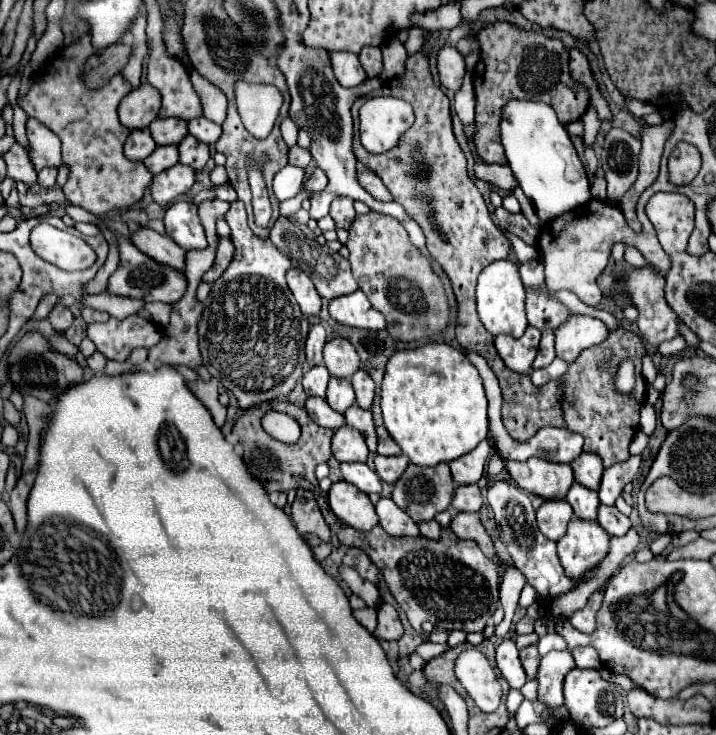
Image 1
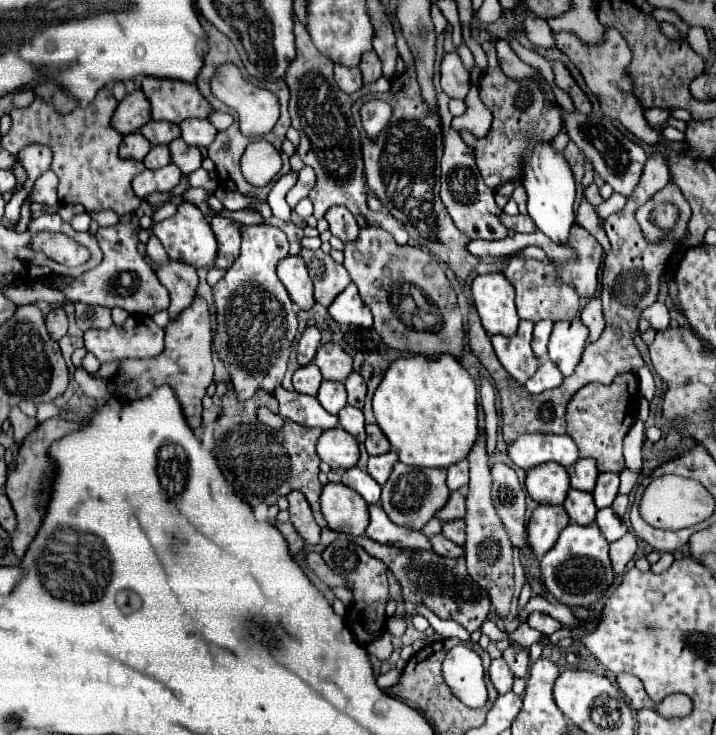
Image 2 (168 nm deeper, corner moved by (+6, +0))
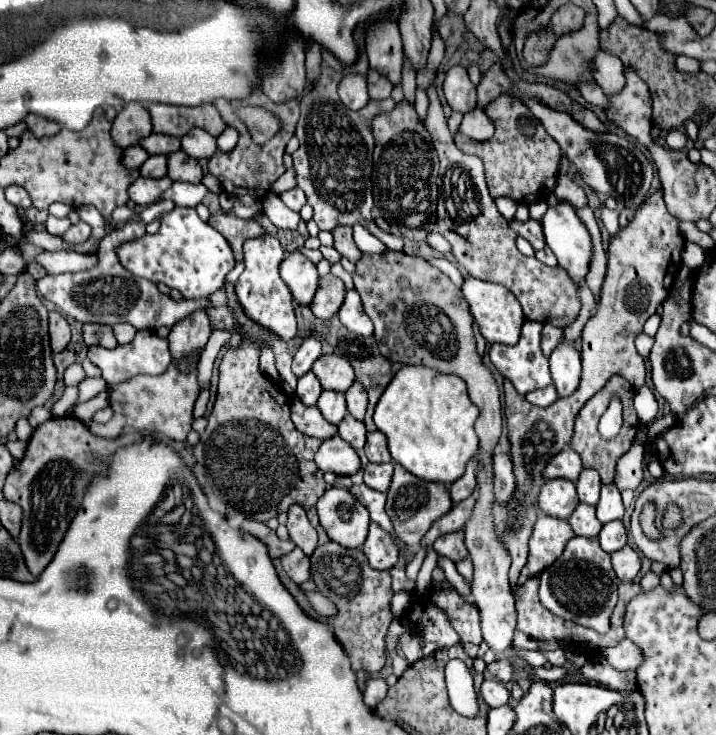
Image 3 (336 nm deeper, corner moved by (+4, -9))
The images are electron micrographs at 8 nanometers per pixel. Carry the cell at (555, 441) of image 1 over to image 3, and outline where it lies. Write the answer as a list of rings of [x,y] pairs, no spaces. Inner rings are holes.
[[[562,449],[556,457],[552,457],[552,461],[548,461],[548,465],[544,467],[544,479],[554,479],[554,477],[564,477],[570,481],[576,481],[580,471],[584,469],[580,457],[570,449]]]

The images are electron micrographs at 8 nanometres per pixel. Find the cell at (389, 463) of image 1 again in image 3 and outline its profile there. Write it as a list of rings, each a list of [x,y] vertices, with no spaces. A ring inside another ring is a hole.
[[[368,463],[364,467],[364,483],[376,491],[386,491],[392,479],[392,471],[394,471],[392,463],[382,463],[382,465]]]

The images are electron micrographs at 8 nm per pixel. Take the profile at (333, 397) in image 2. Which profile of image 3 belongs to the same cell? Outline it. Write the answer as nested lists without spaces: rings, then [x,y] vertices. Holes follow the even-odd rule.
[[[322,391],[316,407],[324,415],[324,419],[330,421],[332,425],[338,425],[338,421],[348,413],[344,393],[336,393],[336,391]]]

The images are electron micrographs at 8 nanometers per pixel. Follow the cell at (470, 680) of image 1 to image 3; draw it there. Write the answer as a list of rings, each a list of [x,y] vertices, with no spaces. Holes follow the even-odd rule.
[[[452,659],[446,665],[446,687],[450,705],[456,713],[464,717],[476,717],[478,695],[474,691],[474,677],[464,661]]]

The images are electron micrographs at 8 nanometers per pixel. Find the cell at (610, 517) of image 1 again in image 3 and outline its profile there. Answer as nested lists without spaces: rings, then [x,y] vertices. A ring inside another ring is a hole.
[[[612,521],[612,523],[606,523],[598,535],[600,539],[600,545],[606,553],[614,553],[618,549],[622,549],[626,545],[626,529],[624,529],[624,523],[622,521]]]

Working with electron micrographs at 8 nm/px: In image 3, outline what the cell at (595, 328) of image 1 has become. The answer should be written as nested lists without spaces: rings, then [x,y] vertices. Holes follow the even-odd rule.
[[[566,339],[560,341],[550,355],[550,371],[560,397],[572,395],[576,391],[582,375],[582,357],[574,343],[568,343]]]

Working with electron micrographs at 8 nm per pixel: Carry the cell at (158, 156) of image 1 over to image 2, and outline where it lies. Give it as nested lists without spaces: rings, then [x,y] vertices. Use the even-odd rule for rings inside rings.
[[[152,146],[152,150],[144,156],[144,166],[150,168],[150,170],[156,170],[156,168],[162,168],[166,164],[170,164],[170,152],[168,152],[168,146]]]

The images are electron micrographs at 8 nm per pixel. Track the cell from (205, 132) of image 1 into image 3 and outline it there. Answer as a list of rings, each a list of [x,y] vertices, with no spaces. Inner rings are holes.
[[[192,129],[182,137],[182,151],[194,159],[202,159],[202,157],[210,159],[218,151],[216,137],[212,137],[204,129]]]

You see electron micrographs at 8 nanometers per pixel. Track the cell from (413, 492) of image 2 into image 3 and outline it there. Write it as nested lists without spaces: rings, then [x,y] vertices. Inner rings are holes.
[[[394,463],[394,477],[388,489],[388,501],[386,501],[386,513],[392,519],[396,539],[406,545],[408,549],[418,549],[422,537],[428,533],[430,525],[446,515],[452,509],[452,497],[450,491],[442,483],[422,481],[420,477],[408,473],[400,463]]]

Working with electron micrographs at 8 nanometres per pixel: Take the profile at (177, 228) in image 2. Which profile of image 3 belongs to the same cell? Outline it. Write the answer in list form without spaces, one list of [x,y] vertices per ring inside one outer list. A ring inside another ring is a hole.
[[[174,207],[166,213],[156,235],[146,233],[140,241],[120,245],[118,259],[134,275],[178,289],[184,299],[200,299],[218,291],[224,285],[226,273],[234,267],[234,255],[228,241],[190,207]]]

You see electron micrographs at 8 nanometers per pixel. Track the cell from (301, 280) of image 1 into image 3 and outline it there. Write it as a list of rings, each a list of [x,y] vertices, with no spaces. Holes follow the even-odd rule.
[[[300,251],[286,255],[280,263],[280,277],[288,285],[296,305],[308,307],[312,303],[318,289],[318,271],[308,257],[304,257]]]

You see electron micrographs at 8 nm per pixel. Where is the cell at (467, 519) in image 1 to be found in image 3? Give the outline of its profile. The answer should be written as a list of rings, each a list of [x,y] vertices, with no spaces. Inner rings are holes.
[[[454,531],[454,533],[446,533],[442,537],[438,537],[434,541],[434,551],[442,557],[448,557],[452,561],[460,561],[464,557],[468,557],[468,549],[464,545],[464,531]]]

